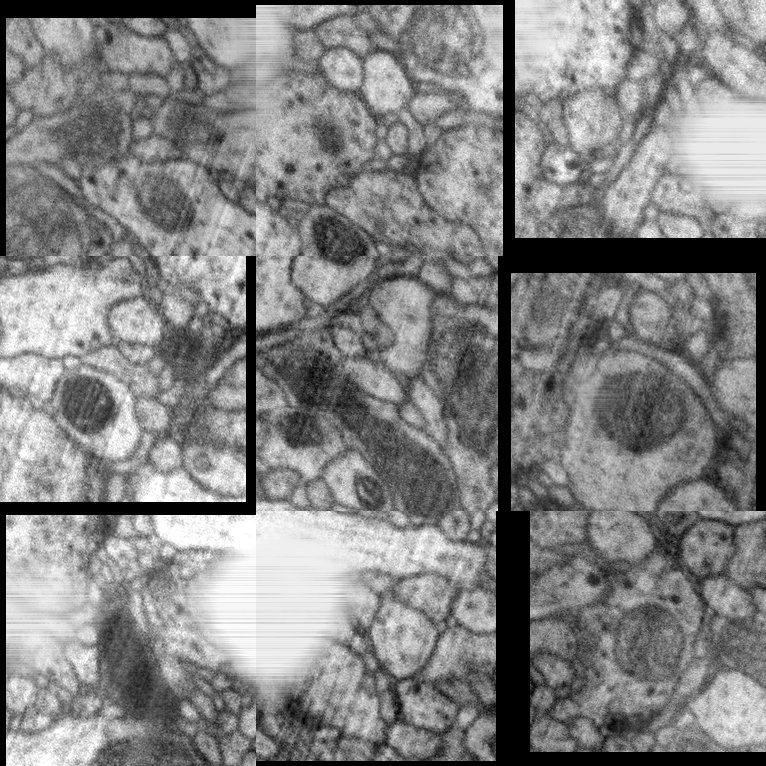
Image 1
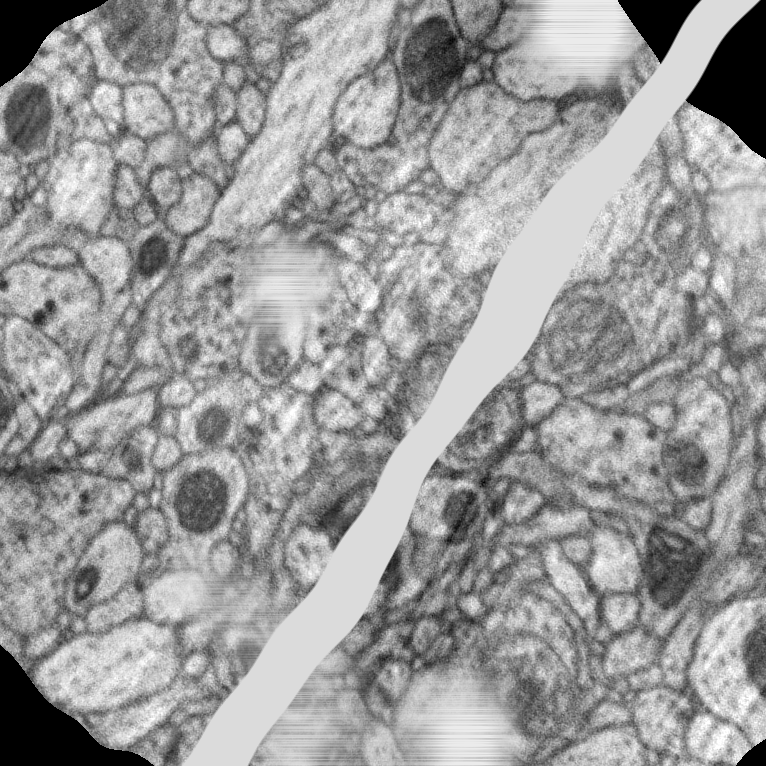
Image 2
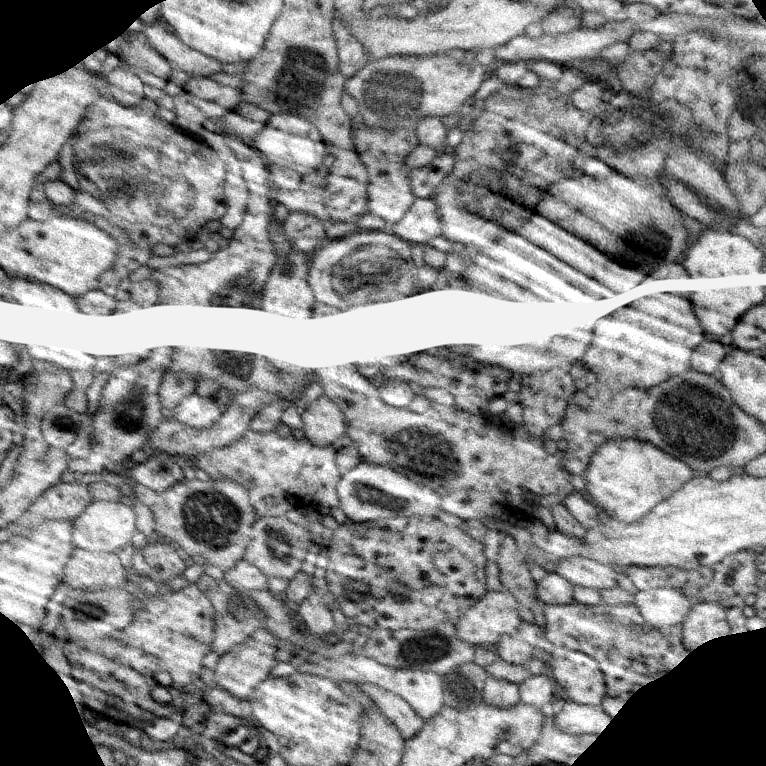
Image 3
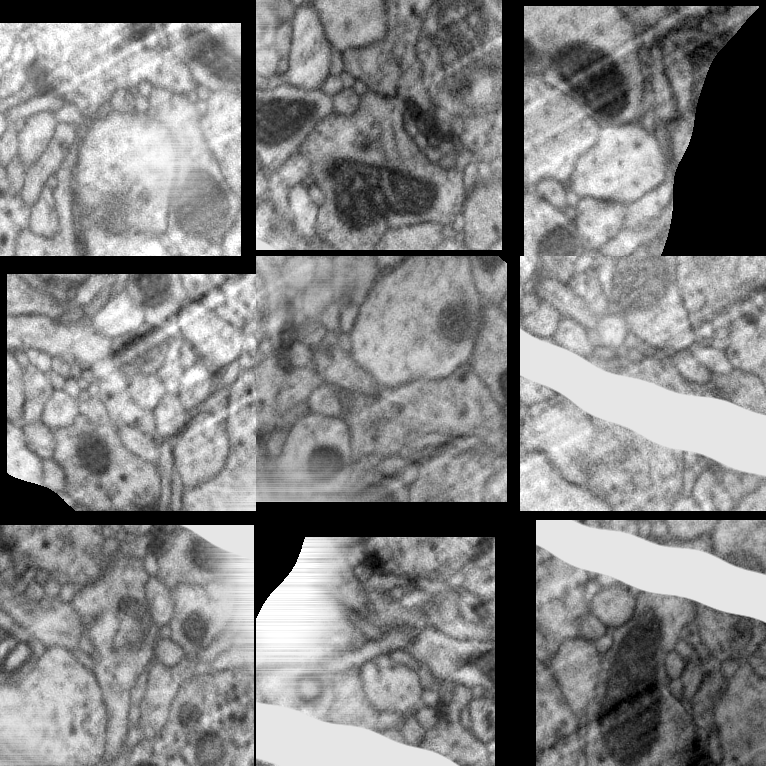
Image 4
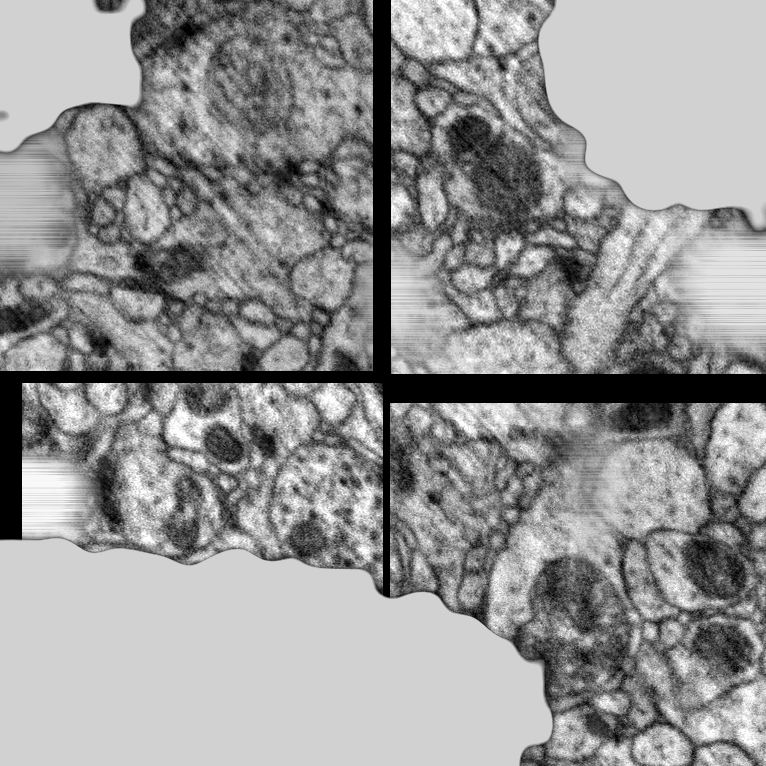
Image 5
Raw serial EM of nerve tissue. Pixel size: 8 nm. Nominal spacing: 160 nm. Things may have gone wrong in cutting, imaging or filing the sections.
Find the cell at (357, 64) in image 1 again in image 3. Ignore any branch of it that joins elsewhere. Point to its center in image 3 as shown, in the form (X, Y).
(247, 119)

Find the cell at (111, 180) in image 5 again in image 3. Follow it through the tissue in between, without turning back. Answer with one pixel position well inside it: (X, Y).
(73, 254)

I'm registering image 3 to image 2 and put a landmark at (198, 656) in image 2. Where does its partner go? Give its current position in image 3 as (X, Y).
(63, 480)

